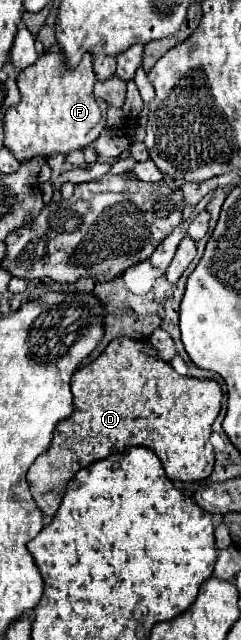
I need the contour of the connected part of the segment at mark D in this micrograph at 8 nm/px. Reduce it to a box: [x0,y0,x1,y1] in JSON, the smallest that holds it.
[27,337,223,517]

